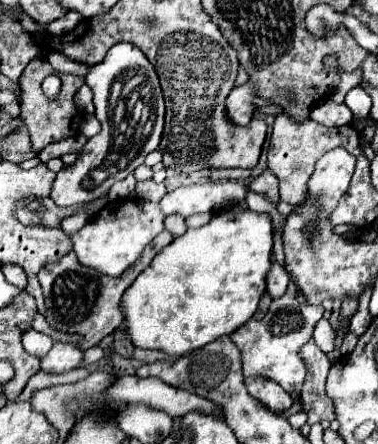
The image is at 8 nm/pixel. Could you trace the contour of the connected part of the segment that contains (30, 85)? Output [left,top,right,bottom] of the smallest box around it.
[20,57,80,153]

